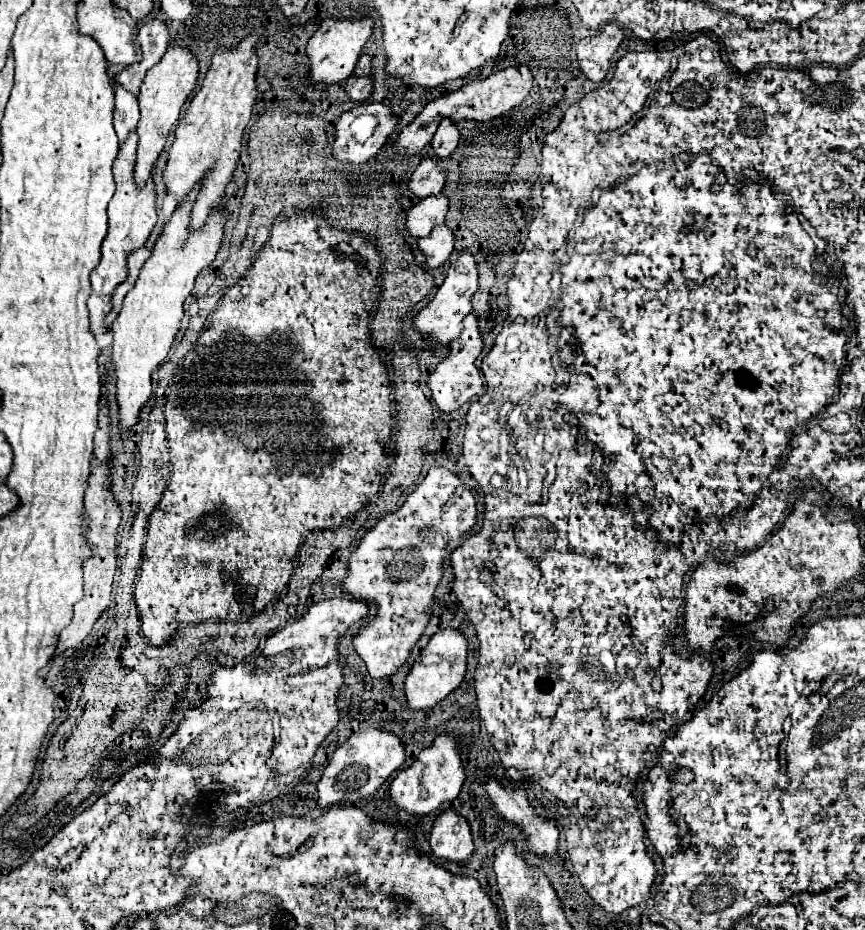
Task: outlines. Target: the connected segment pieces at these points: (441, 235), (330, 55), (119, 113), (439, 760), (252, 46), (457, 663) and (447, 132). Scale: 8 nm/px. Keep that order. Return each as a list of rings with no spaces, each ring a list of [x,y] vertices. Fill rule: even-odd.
[[[440,224],[430,232],[430,236],[418,240],[418,248],[426,254],[426,266],[438,268],[454,250],[454,232],[446,224]]]
[[[370,16],[364,18],[326,18],[316,34],[308,42],[308,58],[310,58],[310,82],[340,82],[352,76],[352,70],[362,54],[364,44],[374,32],[374,20]]]
[[[116,82],[116,104],[114,104],[114,130],[120,138],[120,142],[124,142],[128,138],[128,134],[136,128],[138,120],[140,120],[140,110],[138,110],[138,98],[128,92],[124,86],[120,86]]]
[[[438,734],[426,750],[418,754],[412,766],[400,770],[390,784],[392,800],[410,814],[430,814],[440,808],[442,802],[452,802],[464,784],[464,762],[460,756],[460,742],[456,734]]]
[[[252,32],[244,40],[240,40],[236,48],[216,50],[216,54],[212,56],[208,76],[202,82],[202,88],[190,100],[190,106],[176,128],[176,138],[168,154],[164,182],[168,192],[176,194],[178,202],[182,202],[198,182],[204,182],[192,210],[194,230],[202,228],[212,206],[220,202],[220,198],[224,196],[226,184],[232,180],[232,172],[236,168],[236,162],[242,150],[244,128],[250,122],[252,106],[258,96],[256,84],[254,84],[254,72],[258,70],[256,44],[258,44],[258,36],[256,32]],[[208,168],[210,168],[210,174],[206,176],[204,172]]]
[[[446,628],[432,636],[428,646],[422,650],[418,660],[414,662],[408,678],[406,678],[406,698],[412,708],[426,710],[444,700],[450,692],[454,692],[466,674],[466,658],[468,658],[468,640],[462,632]]]
[[[446,118],[440,122],[440,126],[432,138],[432,148],[434,148],[436,156],[444,160],[454,152],[456,146],[458,146],[458,128],[452,120]]]

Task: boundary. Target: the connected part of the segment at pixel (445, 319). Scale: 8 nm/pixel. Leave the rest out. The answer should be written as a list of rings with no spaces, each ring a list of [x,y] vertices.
[[[460,254],[456,262],[452,262],[452,266],[448,268],[448,276],[444,280],[444,284],[438,288],[434,300],[416,314],[414,328],[422,334],[422,336],[434,336],[436,344],[450,344],[452,340],[456,340],[460,336],[462,330],[462,320],[466,314],[472,312],[472,298],[478,292],[478,266],[476,266],[476,258],[472,254]]]

